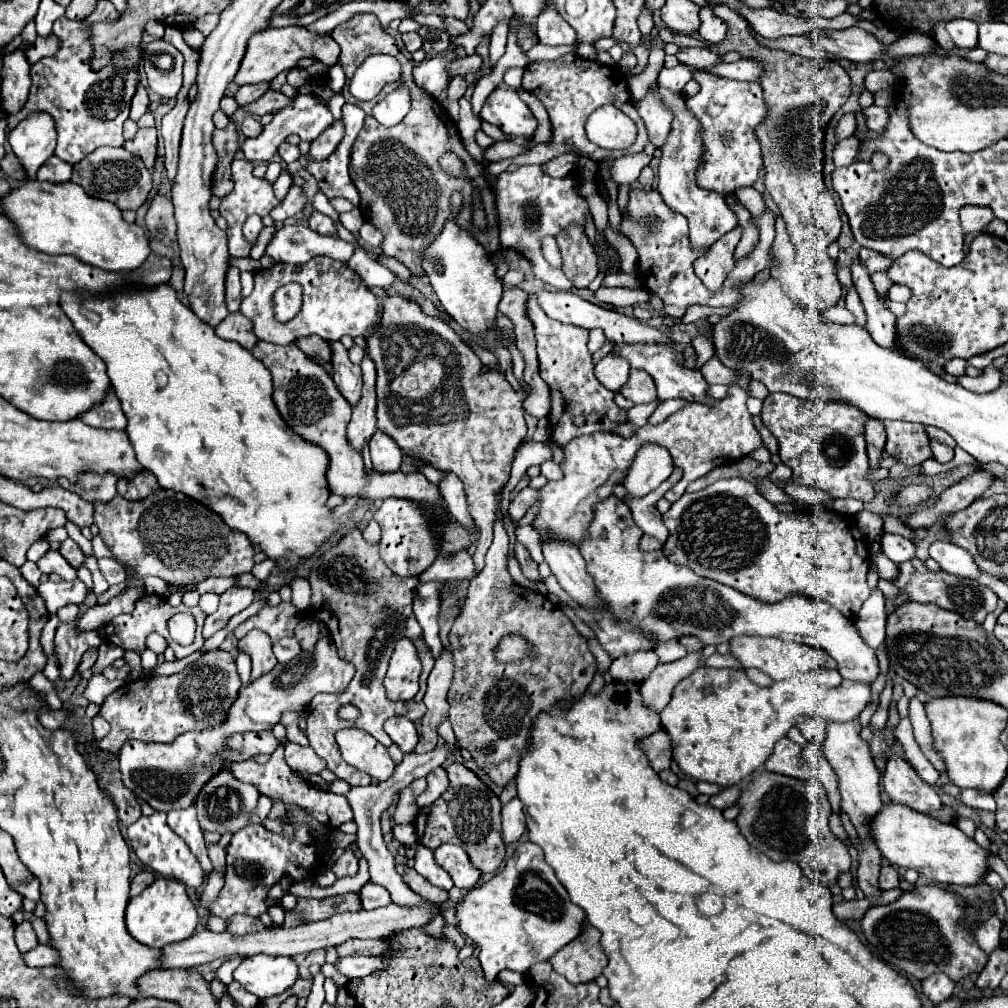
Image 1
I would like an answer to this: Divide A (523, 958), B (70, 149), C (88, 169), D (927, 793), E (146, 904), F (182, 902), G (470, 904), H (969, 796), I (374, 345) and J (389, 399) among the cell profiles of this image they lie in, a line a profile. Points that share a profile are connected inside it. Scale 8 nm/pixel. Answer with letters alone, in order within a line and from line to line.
A G
B
C
D
E F
H
I J

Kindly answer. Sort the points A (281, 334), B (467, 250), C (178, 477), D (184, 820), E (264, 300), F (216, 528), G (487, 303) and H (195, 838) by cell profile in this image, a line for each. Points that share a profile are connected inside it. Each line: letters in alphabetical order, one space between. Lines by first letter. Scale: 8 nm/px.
A E
B G
C
D H
F

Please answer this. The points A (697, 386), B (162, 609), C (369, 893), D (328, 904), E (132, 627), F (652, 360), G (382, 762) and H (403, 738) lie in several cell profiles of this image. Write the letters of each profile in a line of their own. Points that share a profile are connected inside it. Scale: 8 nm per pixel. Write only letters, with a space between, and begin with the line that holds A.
A F
B E
C
D
G
H

